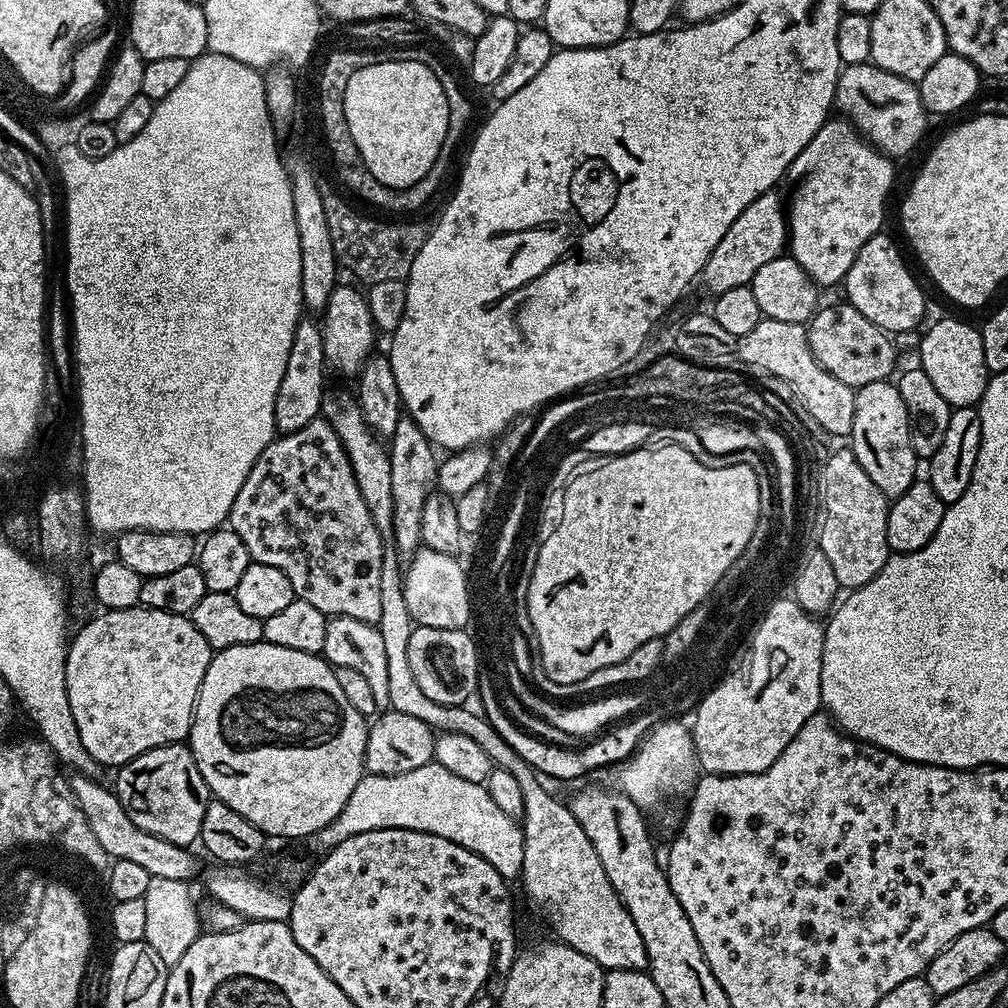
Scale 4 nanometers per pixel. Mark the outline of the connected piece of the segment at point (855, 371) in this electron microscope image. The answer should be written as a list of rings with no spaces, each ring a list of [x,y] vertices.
[[[841,302],[833,308],[817,307],[812,319],[807,321],[810,350],[822,367],[834,374],[838,382],[846,382],[846,386],[858,389],[870,382],[887,380],[897,371],[897,345],[889,333],[884,332],[866,314],[862,314],[853,304]]]

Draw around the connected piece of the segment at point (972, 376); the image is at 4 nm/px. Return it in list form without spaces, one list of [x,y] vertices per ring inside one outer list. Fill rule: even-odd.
[[[948,316],[945,320],[930,325],[928,333],[919,337],[919,352],[918,367],[930,377],[930,383],[938,389],[938,394],[942,394],[942,398],[946,398],[946,402],[951,404],[953,409],[979,405],[990,373],[986,366],[986,350],[982,346],[980,328],[977,325]]]

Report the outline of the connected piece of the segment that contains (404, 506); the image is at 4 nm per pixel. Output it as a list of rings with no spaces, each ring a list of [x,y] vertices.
[[[401,418],[390,441],[390,490],[393,492],[393,526],[391,539],[400,554],[412,554],[421,547],[422,510],[437,487],[437,449],[410,418]]]

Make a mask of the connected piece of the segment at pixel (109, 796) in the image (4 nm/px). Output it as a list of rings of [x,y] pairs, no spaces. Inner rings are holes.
[[[73,775],[70,780],[72,796],[76,804],[82,810],[86,822],[90,824],[90,830],[94,830],[94,838],[102,845],[102,850],[113,860],[125,860],[135,862],[146,870],[146,874],[158,878],[172,878],[192,882],[199,870],[200,864],[192,853],[191,847],[183,848],[172,842],[166,842],[164,838],[158,838],[130,822],[122,802],[116,796],[111,787],[103,788],[99,779],[91,776]]]

